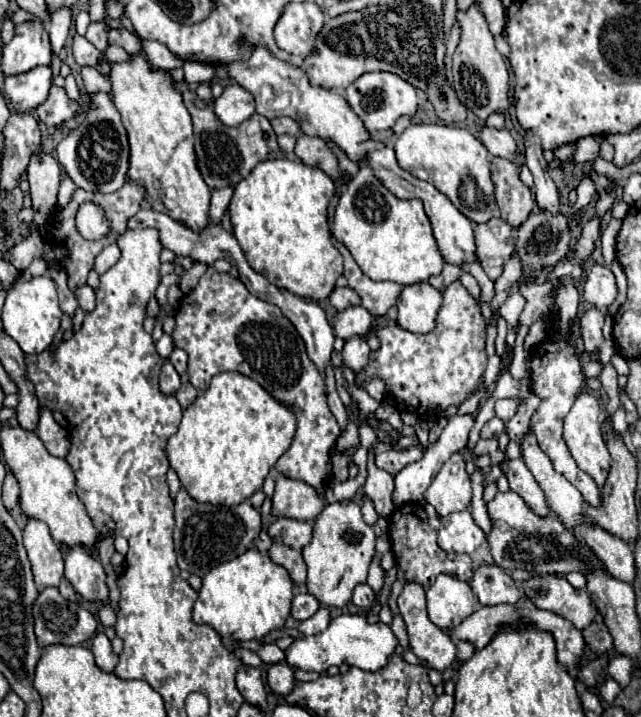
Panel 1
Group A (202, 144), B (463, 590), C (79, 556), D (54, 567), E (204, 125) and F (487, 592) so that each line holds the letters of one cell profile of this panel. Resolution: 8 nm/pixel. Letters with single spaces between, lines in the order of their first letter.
A E
B
C
D
F

